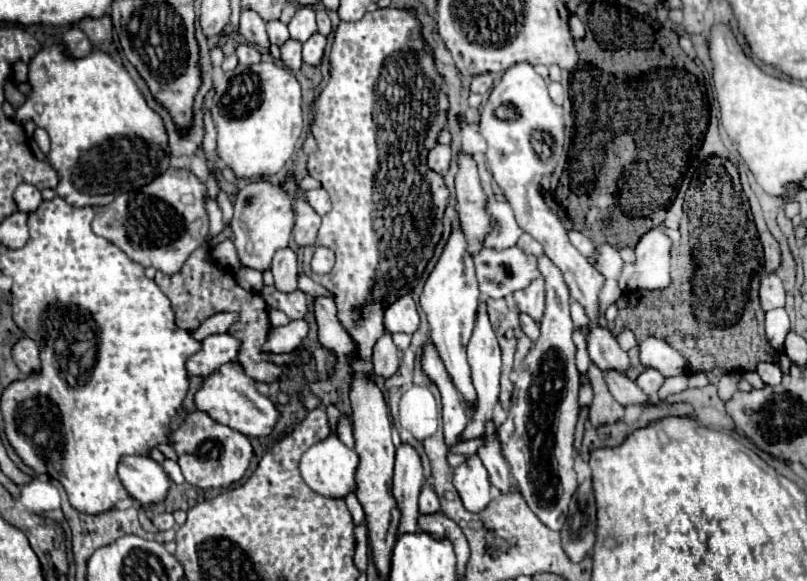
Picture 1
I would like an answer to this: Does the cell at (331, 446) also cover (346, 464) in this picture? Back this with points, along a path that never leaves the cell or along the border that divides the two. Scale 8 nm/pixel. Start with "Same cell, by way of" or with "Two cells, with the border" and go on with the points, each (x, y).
Same cell, by way of (337, 455)

